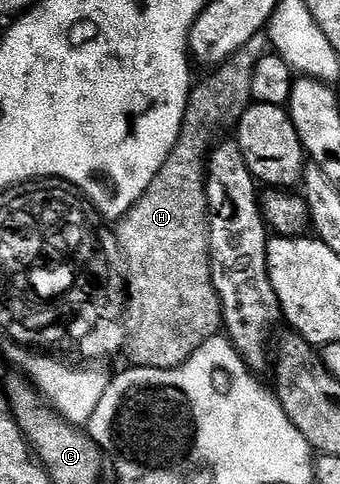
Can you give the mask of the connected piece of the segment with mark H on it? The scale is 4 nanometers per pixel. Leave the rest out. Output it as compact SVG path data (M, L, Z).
M264 36L252 37L220 66L206 81L189 90L189 102L183 115L181 134L159 175L151 179L151 187L116 222L117 242L121 244L123 265L127 270L127 336L124 352L129 353L128 364L139 368L177 368L191 359L199 347L222 332L221 304L212 282L212 259L209 257L209 211L205 193L206 170L210 153L215 146L217 132L225 121L225 109L221 105L245 107L253 101L252 73L267 54Z

